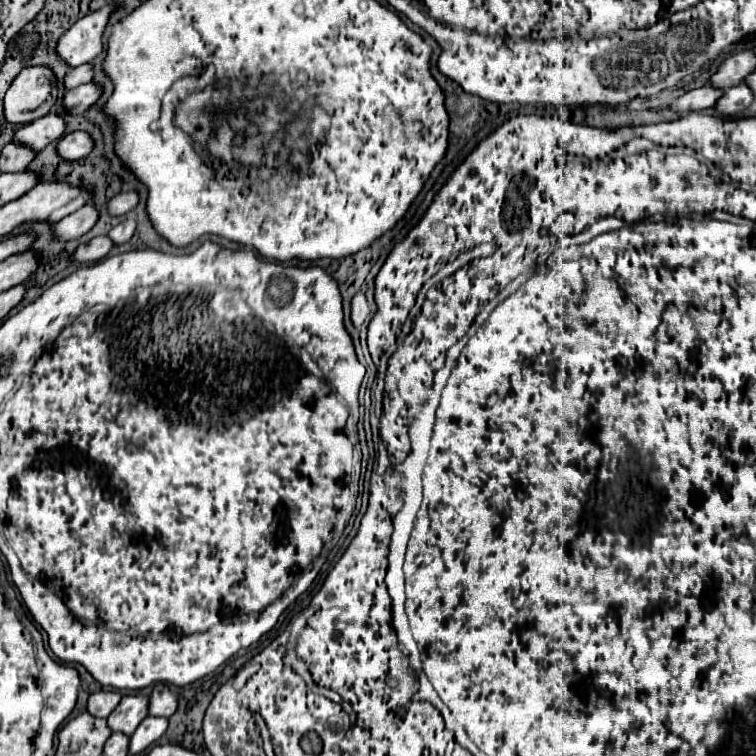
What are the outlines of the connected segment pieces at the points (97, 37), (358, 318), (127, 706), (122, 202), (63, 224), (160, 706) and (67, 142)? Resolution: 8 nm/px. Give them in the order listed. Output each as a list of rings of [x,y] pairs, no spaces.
[[[106,5],[80,21],[76,21],[56,43],[58,57],[68,67],[78,67],[90,63],[102,53],[102,33],[108,21],[108,15],[114,11],[114,5]]]
[[[358,291],[358,293],[354,295],[354,299],[352,299],[352,323],[354,323],[354,327],[356,327],[356,329],[366,321],[368,313],[370,313],[368,301],[366,301],[364,293],[362,293],[362,291]]]
[[[122,695],[118,707],[108,715],[108,727],[132,735],[138,723],[146,717],[146,697],[142,695]]]
[[[124,191],[124,193],[118,193],[114,195],[110,201],[108,201],[108,213],[118,217],[118,215],[124,215],[128,211],[132,211],[138,203],[138,195],[134,191]]]
[[[88,203],[82,209],[78,209],[76,213],[64,217],[60,223],[52,225],[52,235],[58,241],[78,239],[78,237],[82,237],[84,233],[88,233],[92,229],[96,219],[98,219],[98,213],[94,209],[94,203]]]
[[[156,683],[150,693],[150,703],[148,703],[148,715],[152,717],[170,717],[178,709],[178,699],[174,693],[164,685]]]
[[[74,131],[64,135],[58,145],[56,145],[56,153],[66,159],[66,161],[78,161],[82,157],[86,157],[92,151],[92,139],[88,133],[82,131]]]

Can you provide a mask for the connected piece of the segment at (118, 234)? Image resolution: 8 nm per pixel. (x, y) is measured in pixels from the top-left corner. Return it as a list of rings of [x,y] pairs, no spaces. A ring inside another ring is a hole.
[[[132,217],[124,219],[120,225],[112,227],[110,233],[108,233],[108,237],[110,237],[110,241],[112,241],[114,245],[120,245],[120,243],[130,241],[130,235],[134,235],[134,219],[132,219]]]

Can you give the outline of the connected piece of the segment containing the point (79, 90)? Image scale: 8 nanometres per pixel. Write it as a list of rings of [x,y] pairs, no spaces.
[[[88,83],[88,85],[82,85],[82,87],[76,87],[76,89],[68,91],[64,95],[64,109],[66,109],[66,113],[70,113],[70,115],[84,113],[90,105],[94,105],[98,101],[100,93],[102,91],[94,83]]]

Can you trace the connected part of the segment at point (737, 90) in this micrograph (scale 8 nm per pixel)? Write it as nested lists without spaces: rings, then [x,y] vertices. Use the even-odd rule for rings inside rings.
[[[742,83],[742,85],[736,85],[736,87],[722,91],[714,109],[724,115],[734,115],[734,113],[748,109],[752,101],[754,101],[754,95],[750,95],[750,89]]]

